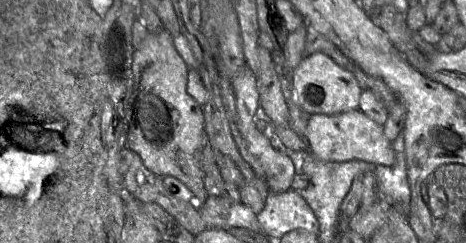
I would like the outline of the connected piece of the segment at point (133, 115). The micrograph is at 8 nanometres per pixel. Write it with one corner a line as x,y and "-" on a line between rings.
163,29
149,32
133,57
133,82
128,96
127,146
136,152
144,165
156,176
171,175
182,181
193,193
193,203
200,207
209,195
205,188
205,172
200,162
200,152
206,142
203,106
188,94
189,66
176,50
174,36

